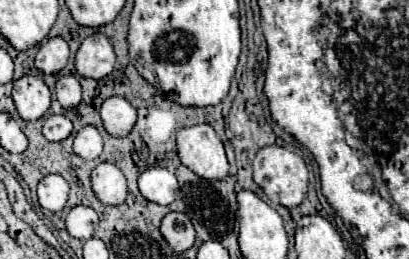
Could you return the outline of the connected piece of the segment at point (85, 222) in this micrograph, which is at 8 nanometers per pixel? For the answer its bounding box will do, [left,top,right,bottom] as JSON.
[67,206,99,240]

